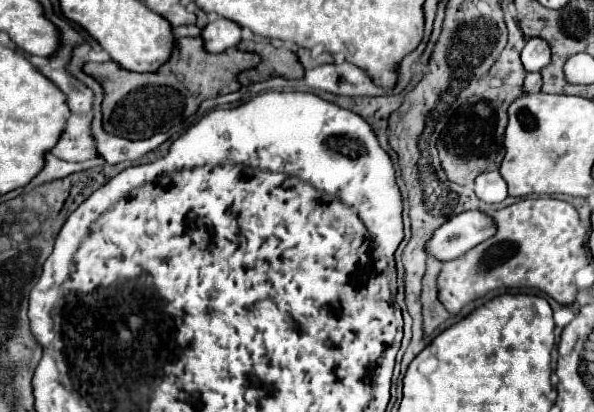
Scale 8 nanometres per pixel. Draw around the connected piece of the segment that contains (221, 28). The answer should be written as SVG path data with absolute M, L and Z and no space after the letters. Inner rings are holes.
M219 18L201 30L201 40L207 52L225 52L227 48L239 44L241 28L227 18Z

